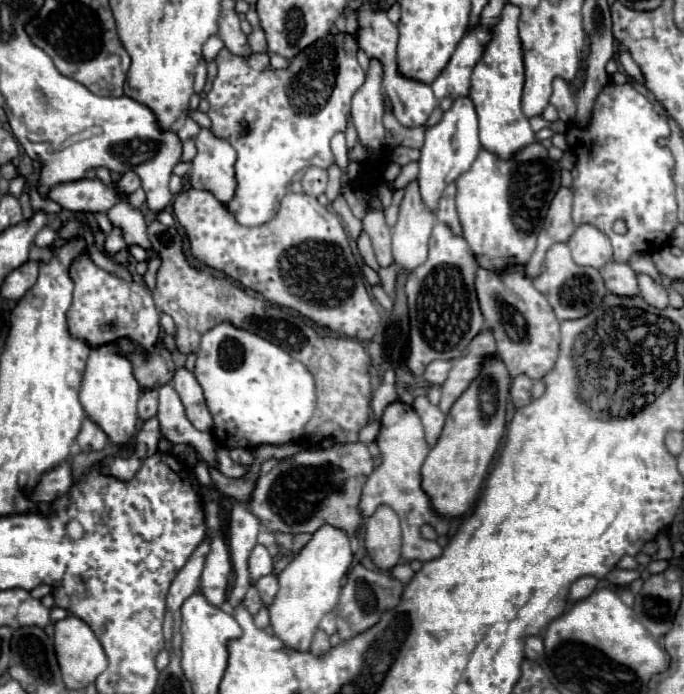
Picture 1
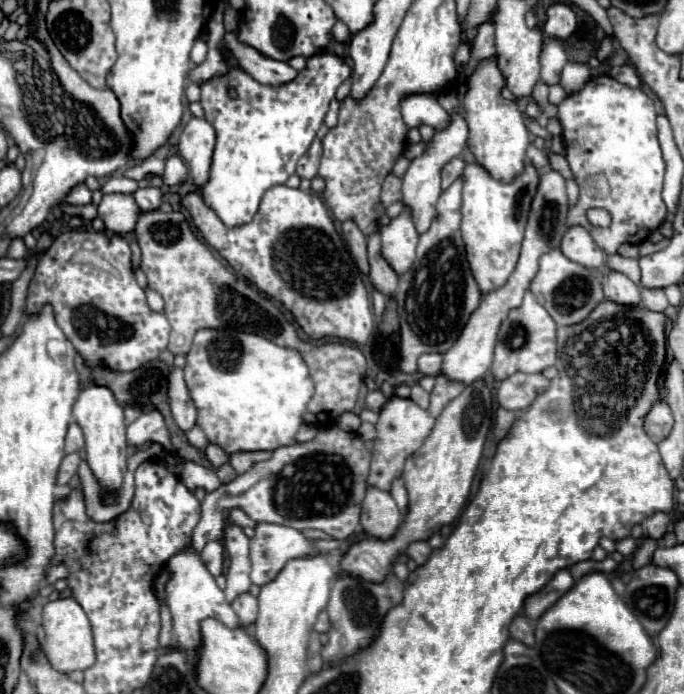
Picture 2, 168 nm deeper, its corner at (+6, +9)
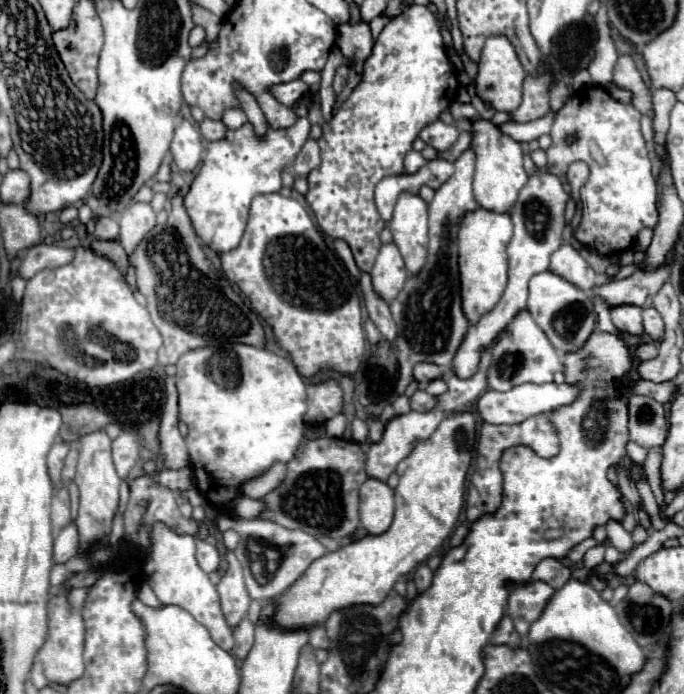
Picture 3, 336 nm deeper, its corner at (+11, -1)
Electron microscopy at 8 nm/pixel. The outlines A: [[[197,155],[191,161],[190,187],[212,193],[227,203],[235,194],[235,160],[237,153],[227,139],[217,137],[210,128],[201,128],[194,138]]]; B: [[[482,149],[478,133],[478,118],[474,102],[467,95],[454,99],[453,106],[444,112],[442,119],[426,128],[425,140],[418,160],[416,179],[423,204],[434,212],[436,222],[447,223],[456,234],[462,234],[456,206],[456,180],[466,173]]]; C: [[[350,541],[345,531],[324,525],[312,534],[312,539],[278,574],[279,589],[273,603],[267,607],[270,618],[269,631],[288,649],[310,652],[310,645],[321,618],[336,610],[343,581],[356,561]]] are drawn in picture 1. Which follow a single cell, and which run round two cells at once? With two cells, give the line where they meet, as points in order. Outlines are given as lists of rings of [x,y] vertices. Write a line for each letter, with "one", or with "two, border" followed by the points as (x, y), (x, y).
A: one
B: two, border (455, 182), (451, 182), (442, 191), (435, 212)
C: one

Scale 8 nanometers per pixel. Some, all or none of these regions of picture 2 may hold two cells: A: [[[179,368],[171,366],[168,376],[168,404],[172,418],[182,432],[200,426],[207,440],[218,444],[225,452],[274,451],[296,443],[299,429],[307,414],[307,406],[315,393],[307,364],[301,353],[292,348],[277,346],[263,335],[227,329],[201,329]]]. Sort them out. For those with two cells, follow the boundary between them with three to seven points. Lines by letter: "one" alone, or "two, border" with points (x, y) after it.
A: two, border (182, 365), (186, 387), (196, 408), (196, 424)

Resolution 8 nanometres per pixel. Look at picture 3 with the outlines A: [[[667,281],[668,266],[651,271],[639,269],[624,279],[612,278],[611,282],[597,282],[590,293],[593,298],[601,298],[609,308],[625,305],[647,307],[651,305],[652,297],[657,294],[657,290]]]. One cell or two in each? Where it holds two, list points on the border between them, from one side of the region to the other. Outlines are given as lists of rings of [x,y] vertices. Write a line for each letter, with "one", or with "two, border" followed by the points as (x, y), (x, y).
A: one

